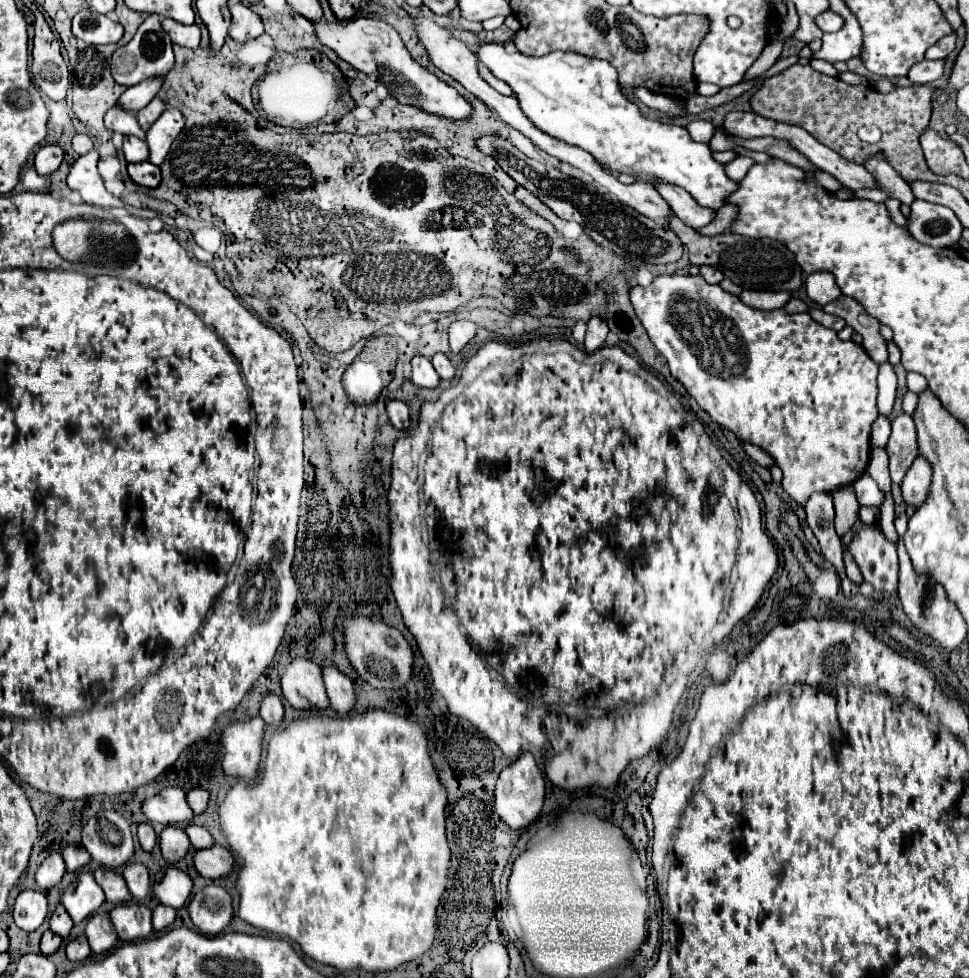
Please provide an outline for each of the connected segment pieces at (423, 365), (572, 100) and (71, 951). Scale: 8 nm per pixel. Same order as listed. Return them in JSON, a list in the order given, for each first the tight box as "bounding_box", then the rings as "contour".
[{"bounding_box":[412,357,440,389],"contour":[[[414,357],[412,359],[412,383],[416,387],[426,387],[426,389],[438,387],[440,377],[434,371],[430,359],[426,359],[426,357]]]},{"bounding_box":[478,43,740,209],"contour":[[[484,43],[478,49],[478,59],[498,79],[510,85],[510,89],[514,91],[520,103],[520,109],[540,131],[548,133],[558,141],[588,151],[608,171],[626,173],[650,185],[670,183],[682,187],[702,207],[710,207],[710,209],[720,209],[726,203],[726,197],[734,193],[740,185],[738,181],[732,181],[726,175],[724,165],[712,157],[710,147],[706,143],[694,141],[684,127],[674,123],[660,123],[644,117],[636,107],[636,103],[630,101],[624,93],[620,93],[622,89],[618,83],[618,73],[612,65],[608,65],[608,61],[596,57],[584,57],[580,53],[564,53],[564,51],[554,51],[544,57],[528,57],[522,53],[508,53],[504,45],[498,43]]]},{"bounding_box":[66,935,90,961],"contour":[[[84,935],[72,939],[72,941],[66,945],[66,955],[68,955],[70,961],[84,961],[84,959],[90,955],[88,939],[86,939]]]}]

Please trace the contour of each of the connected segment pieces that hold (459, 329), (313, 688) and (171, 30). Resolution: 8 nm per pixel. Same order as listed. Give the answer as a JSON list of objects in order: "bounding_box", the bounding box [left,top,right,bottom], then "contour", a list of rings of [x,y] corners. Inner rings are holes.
[{"bounding_box":[448,321,476,353],"contour":[[[456,321],[448,329],[450,335],[450,351],[460,353],[476,335],[476,325],[472,321]]]},{"bounding_box":[282,659,330,711],"contour":[[[294,659],[282,675],[282,693],[286,701],[300,711],[318,709],[324,711],[330,707],[322,669],[308,659]]]},{"bounding_box":[162,19,200,49],"contour":[[[162,19],[162,29],[170,35],[172,43],[196,49],[200,43],[200,29],[196,25],[180,25],[178,21],[172,19]]]}]

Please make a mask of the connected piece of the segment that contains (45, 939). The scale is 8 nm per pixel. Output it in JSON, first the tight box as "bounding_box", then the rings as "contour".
{"bounding_box":[40,931,62,955],"contour":[[[46,931],[46,933],[42,935],[42,943],[40,943],[40,951],[42,951],[44,955],[50,955],[50,953],[58,951],[60,943],[62,943],[62,939],[60,939],[60,937],[56,935],[56,933],[52,933],[52,931]]]}

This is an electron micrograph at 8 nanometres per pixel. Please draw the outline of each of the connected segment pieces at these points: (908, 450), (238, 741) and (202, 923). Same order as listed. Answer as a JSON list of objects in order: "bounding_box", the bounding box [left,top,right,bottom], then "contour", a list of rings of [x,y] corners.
[{"bounding_box":[886,413,918,485],"contour":[[[900,413],[892,421],[892,435],[886,445],[888,457],[890,457],[890,477],[894,485],[900,485],[908,467],[918,457],[918,445],[916,445],[916,429],[910,415]]]},{"bounding_box":[224,717,266,781],"contour":[[[254,717],[246,723],[230,723],[224,729],[224,773],[230,777],[240,777],[244,781],[254,781],[258,775],[258,763],[262,755],[266,723]]]},{"bounding_box":[188,885,232,935],"contour":[[[208,885],[192,895],[188,911],[200,933],[218,935],[232,921],[232,895],[220,885]]]}]

